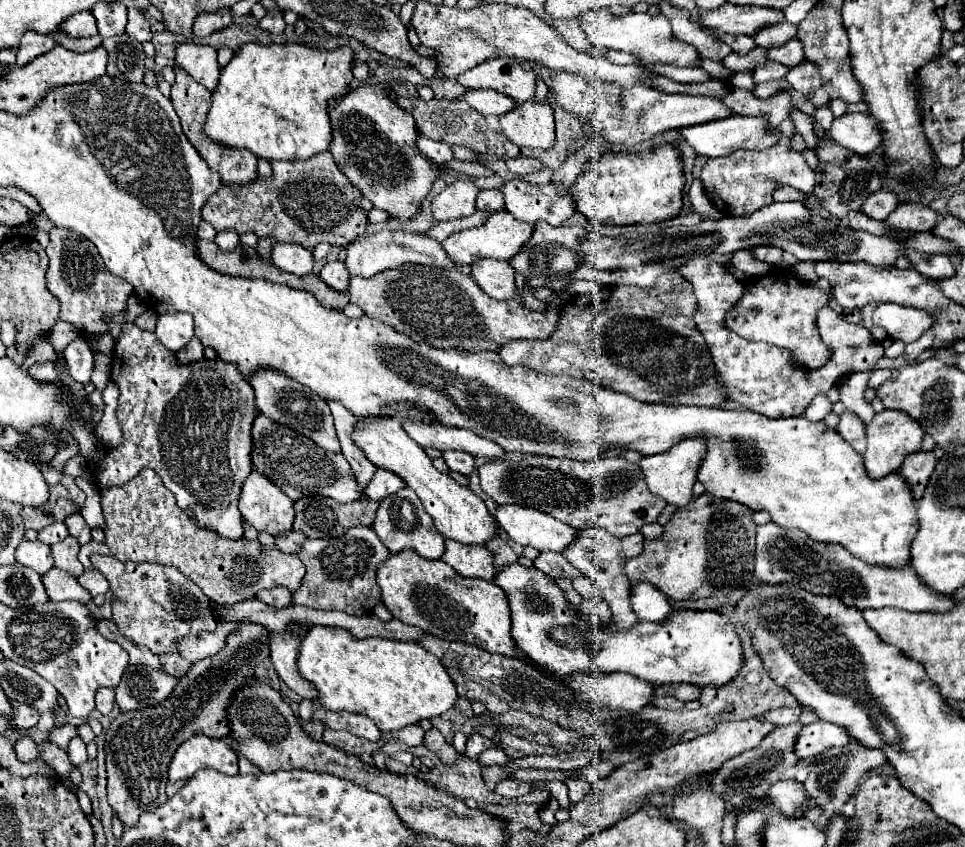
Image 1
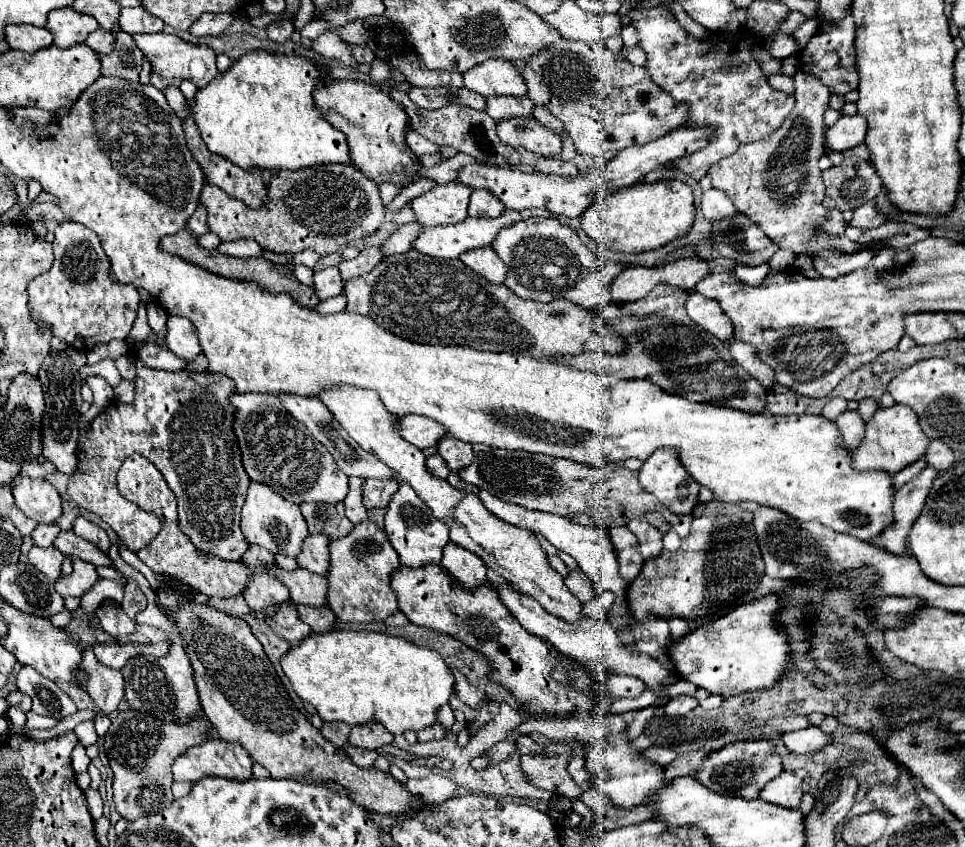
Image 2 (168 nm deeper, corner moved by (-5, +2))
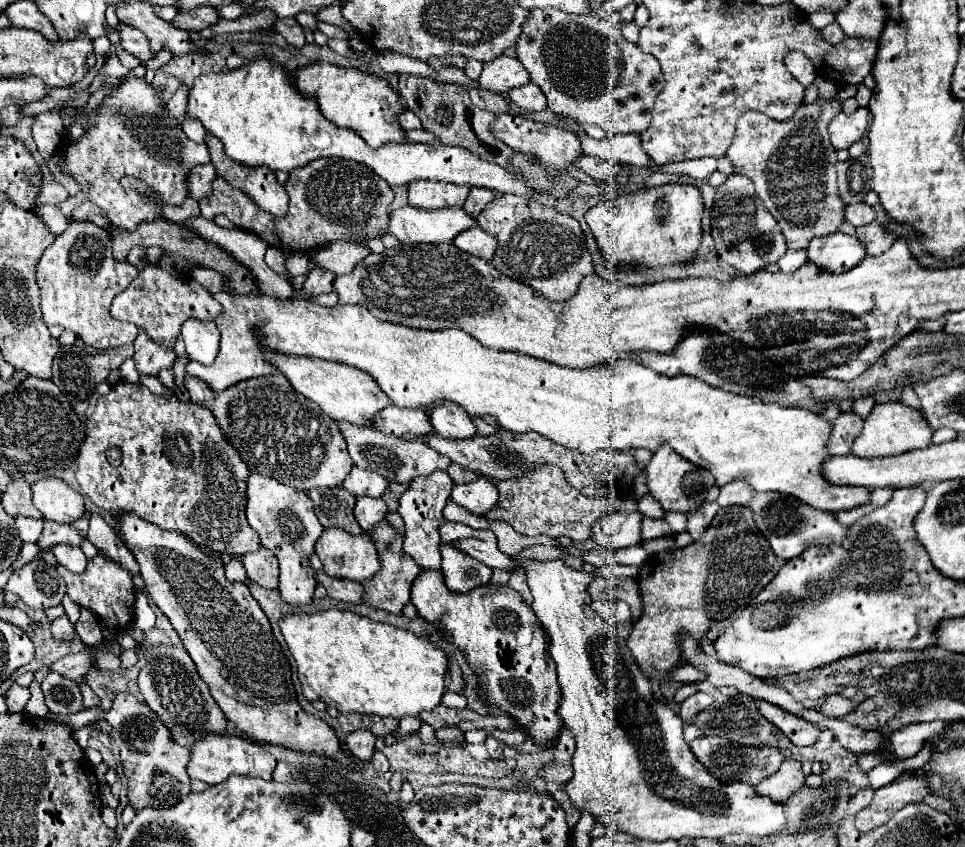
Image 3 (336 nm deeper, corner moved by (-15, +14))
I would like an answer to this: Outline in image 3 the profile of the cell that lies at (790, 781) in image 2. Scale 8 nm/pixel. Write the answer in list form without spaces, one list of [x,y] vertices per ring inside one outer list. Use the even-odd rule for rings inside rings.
[[[787,759],[783,761],[779,773],[773,773],[771,777],[767,777],[767,781],[761,781],[755,791],[761,797],[771,797],[771,801],[785,803],[787,797],[803,785],[805,785],[805,775],[801,771],[801,763]]]

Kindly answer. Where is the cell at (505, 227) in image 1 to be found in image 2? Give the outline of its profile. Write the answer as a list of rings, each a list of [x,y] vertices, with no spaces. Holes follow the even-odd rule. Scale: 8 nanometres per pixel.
[[[541,208],[525,209],[525,211],[509,211],[505,209],[501,213],[501,217],[495,219],[471,219],[467,217],[465,221],[457,223],[457,225],[437,225],[437,227],[425,227],[419,235],[419,239],[415,241],[415,249],[429,255],[429,257],[437,257],[437,259],[459,259],[461,253],[467,253],[469,249],[479,249],[479,247],[491,247],[493,245],[493,237],[497,237],[497,233],[501,231],[501,227],[529,219],[529,217],[553,217],[556,215]]]

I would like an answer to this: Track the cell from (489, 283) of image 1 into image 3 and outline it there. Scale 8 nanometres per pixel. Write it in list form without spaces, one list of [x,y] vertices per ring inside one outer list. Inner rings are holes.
[[[475,225],[471,229],[465,229],[451,243],[457,249],[463,249],[465,253],[471,253],[471,255],[481,257],[481,259],[487,259],[487,261],[491,261],[495,249],[497,249],[495,237],[491,237],[489,233],[485,233],[479,225]]]

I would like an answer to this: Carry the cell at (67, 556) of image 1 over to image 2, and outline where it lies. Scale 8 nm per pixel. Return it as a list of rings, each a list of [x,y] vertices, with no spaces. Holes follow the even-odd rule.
[[[69,557],[69,559],[73,563],[73,573],[71,573],[71,577],[57,581],[55,589],[61,597],[69,597],[69,595],[83,597],[83,593],[91,589],[91,585],[99,579],[99,575],[91,563],[85,563],[77,557]]]

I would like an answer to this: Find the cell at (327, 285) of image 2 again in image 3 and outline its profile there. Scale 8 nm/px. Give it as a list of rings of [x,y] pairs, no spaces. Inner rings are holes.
[[[311,267],[307,281],[301,287],[303,297],[317,297],[321,293],[331,293],[333,291],[333,279],[335,279],[335,275],[331,275],[331,271]]]

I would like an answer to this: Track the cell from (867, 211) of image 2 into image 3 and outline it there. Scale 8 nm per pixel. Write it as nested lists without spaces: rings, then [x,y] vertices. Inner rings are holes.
[[[867,203],[847,205],[847,209],[845,209],[845,219],[849,219],[851,225],[861,227],[861,225],[867,225],[867,223],[875,221],[875,211],[873,211],[873,207],[869,207]]]

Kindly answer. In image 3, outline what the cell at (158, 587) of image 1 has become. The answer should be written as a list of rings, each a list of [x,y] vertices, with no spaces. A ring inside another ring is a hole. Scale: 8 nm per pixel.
[[[45,521],[43,525],[43,533],[37,541],[39,549],[51,549],[59,543],[67,543],[67,545],[81,545],[83,537],[79,531],[75,531],[71,525],[63,525],[63,523],[53,523],[53,521]]]

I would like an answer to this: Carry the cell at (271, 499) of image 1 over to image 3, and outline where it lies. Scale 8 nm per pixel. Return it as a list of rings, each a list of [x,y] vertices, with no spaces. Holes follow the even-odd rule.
[[[251,473],[247,477],[247,521],[251,529],[257,531],[261,545],[279,561],[279,591],[281,597],[295,605],[303,607],[311,603],[313,591],[315,591],[315,571],[309,563],[309,555],[315,549],[317,537],[323,533],[323,527],[319,525],[319,519],[315,517],[311,499],[307,493],[299,489],[291,489],[287,485],[281,485],[279,481]]]

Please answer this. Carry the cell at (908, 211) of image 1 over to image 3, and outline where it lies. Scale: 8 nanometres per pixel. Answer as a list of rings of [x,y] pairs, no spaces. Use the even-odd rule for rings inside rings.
[[[875,221],[869,225],[863,225],[855,231],[855,237],[863,243],[867,257],[877,257],[879,253],[885,253],[885,249],[889,249],[895,241],[897,235],[887,233],[881,225],[877,225]]]

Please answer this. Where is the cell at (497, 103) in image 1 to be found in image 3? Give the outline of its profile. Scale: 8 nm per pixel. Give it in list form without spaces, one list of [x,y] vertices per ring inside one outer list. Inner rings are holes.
[[[533,83],[511,89],[509,95],[511,95],[511,101],[517,103],[521,109],[527,109],[527,111],[543,111],[543,109],[547,109],[547,101],[543,97],[543,91]]]

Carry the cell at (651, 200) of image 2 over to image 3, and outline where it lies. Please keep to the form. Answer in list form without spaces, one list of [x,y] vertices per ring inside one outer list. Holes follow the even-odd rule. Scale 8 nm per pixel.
[[[661,185],[619,195],[613,201],[601,201],[587,211],[585,221],[603,253],[611,273],[631,267],[659,267],[689,263],[697,257],[701,245],[703,197],[693,185]]]

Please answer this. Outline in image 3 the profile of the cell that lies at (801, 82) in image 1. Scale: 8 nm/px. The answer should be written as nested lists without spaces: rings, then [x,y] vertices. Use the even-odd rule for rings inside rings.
[[[833,99],[833,101],[815,101],[813,105],[801,105],[793,115],[793,119],[783,123],[767,117],[765,113],[757,113],[757,111],[743,113],[737,121],[733,143],[727,149],[727,157],[733,161],[735,173],[741,173],[753,181],[757,195],[779,223],[787,247],[793,251],[805,249],[813,237],[825,237],[829,233],[839,231],[839,225],[845,221],[843,217],[845,205],[841,203],[837,191],[837,173],[835,173],[837,157],[835,157],[835,149],[829,143],[829,133],[827,133],[829,121],[839,111],[841,111],[839,101]]]

